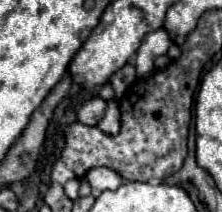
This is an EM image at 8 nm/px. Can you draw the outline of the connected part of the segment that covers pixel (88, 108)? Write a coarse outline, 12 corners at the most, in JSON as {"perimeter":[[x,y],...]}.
{"perimeter":[[93,97],[79,107],[79,121],[97,125],[107,101]]}

